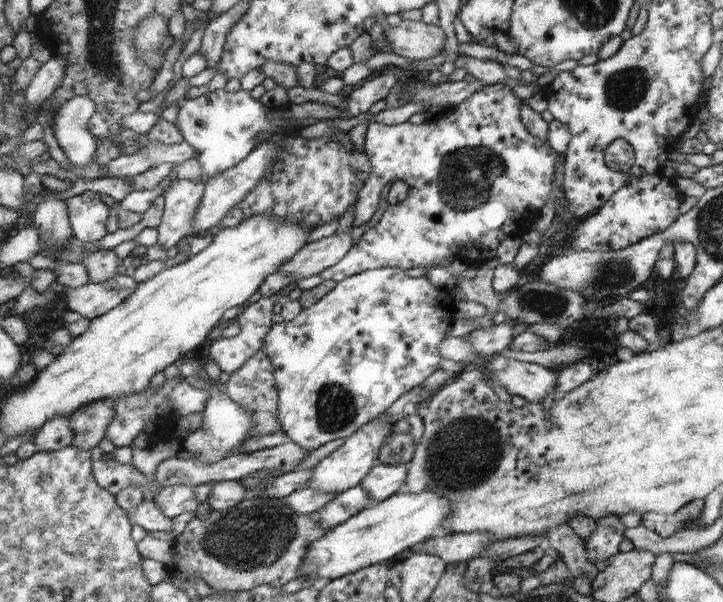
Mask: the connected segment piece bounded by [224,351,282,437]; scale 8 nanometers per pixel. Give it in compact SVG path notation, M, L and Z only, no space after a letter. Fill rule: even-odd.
M259 351L254 357L230 375L226 386L227 394L244 409L247 409L255 417L255 428L252 434L263 437L282 430L280 416L278 414L278 386L275 384L274 367L264 352Z

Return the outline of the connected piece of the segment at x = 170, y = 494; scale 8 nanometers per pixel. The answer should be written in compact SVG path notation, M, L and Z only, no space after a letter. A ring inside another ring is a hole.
M167 486L162 488L156 496L155 503L163 509L168 518L176 518L184 512L196 512L198 502L192 486Z

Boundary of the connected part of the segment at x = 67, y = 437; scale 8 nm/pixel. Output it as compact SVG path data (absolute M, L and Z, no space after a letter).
M56 416L35 434L33 442L38 448L36 452L54 452L74 443L74 438L75 430L69 418Z

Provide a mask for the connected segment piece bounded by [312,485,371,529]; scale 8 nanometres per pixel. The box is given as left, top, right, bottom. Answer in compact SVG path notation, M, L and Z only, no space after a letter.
M357 485L348 491L338 493L326 507L312 516L319 517L323 528L334 529L361 512L370 502L370 496L365 492L363 486Z

